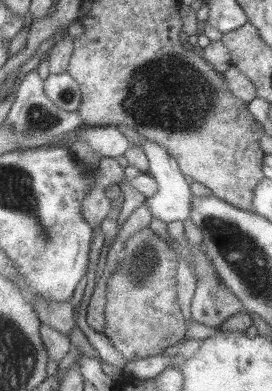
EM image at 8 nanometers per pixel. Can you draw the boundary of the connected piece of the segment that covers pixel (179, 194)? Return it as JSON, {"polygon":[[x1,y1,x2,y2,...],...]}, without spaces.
{"polygon":[[141,137,140,148,145,152,150,163,150,171,148,172,151,177,154,177,158,183,158,193,155,196,146,199,144,204,149,206,152,217,161,219,163,223,169,225,172,221,185,221,190,217,191,201,194,200,193,193,187,181,185,174,180,170,177,160,167,152,167,148,162,145,156,144,154,141,147,140]]}

